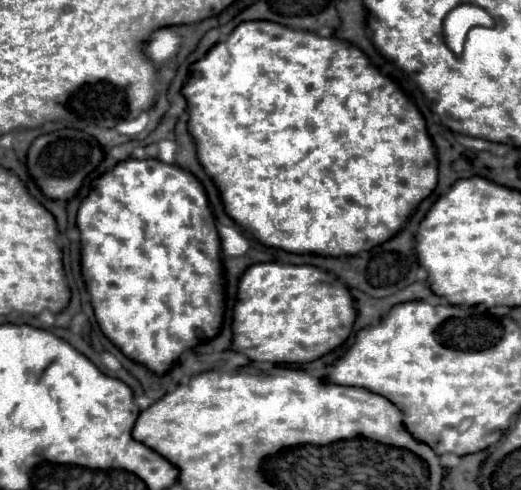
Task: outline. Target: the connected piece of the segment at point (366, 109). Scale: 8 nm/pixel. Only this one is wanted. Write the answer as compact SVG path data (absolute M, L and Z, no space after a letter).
M242 22L224 42L218 42L200 62L192 64L192 76L188 78L182 94L188 100L188 132L192 134L198 160L208 176L220 188L228 216L262 244L280 248L294 254L320 254L320 256L354 256L364 250L372 250L378 244L394 238L416 206L428 198L438 184L438 154L428 136L426 120L416 104L402 92L400 84L384 74L368 60L368 56L338 38L322 38L308 30L292 30L276 22Z

